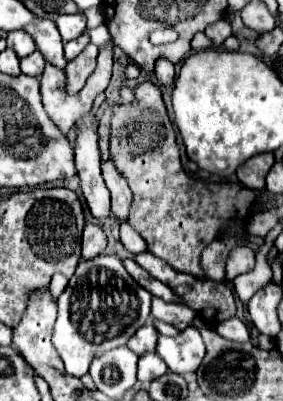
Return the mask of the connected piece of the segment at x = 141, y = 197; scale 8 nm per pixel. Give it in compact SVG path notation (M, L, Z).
M152 82L138 84L136 102L116 108L110 126L110 144L148 144L148 160L114 160L134 194L130 204L130 226L148 242L150 252L166 264L178 272L204 278L200 252L220 236L230 218L248 220L250 206L256 202L254 190L230 182L228 188L220 184L214 186L216 192L208 188L200 192L202 188L198 188L182 168L172 122L166 114L160 88Z

